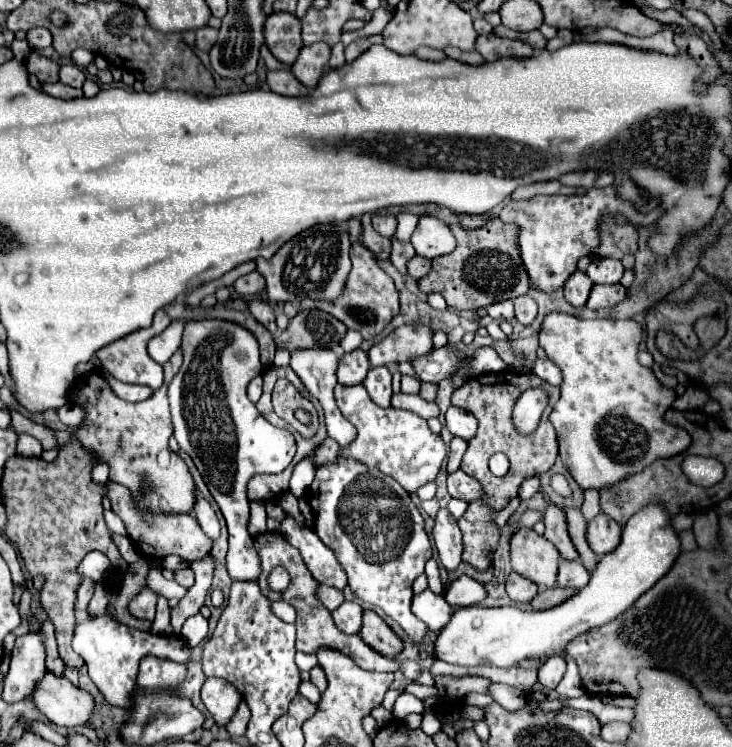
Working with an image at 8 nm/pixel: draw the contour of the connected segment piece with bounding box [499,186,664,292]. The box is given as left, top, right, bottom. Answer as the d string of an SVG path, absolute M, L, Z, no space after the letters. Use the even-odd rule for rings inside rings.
M615 186L607 188L591 188L587 194L575 194L575 196L533 196L529 200L509 200L507 206L501 210L499 218L503 222L519 224L519 246L523 264L529 272L531 282L543 290L553 292L565 284L565 280L577 270L579 258L587 256L595 244L599 244L599 236L595 232L595 224L603 214L623 214L627 216L635 226L651 224L655 222L664 210L656 207L647 214L641 214L635 210L635 206L627 200L621 200L617 196Z

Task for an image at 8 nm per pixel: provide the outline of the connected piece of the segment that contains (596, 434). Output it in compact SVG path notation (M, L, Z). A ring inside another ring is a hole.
M551 312L541 324L539 344L547 356L555 360L563 374L561 398L549 418L557 432L563 466L583 492L589 488L601 492L603 488L613 486L627 476L643 472L659 456L681 454L691 444L687 430L663 420L663 414L675 400L675 390L663 386L651 368L639 364L639 342L641 326L635 320L581 320L565 312Z

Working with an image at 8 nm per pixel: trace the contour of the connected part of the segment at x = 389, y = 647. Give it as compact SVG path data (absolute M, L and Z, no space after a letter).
M373 610L363 612L361 638L363 638L365 644L369 644L381 656L397 658L401 654L401 650L403 650L403 640Z

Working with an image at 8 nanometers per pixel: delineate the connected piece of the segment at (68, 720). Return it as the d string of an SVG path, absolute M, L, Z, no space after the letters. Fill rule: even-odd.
M49 672L39 682L39 688L35 688L33 702L49 722L63 728L83 726L91 718L95 706L89 692L73 686L67 678L57 678Z

